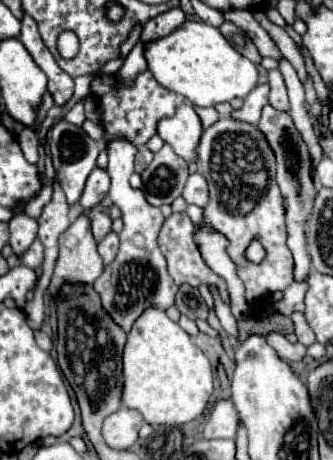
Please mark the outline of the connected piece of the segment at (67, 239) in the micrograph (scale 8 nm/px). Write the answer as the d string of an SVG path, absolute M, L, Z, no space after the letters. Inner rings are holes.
M80 215L60 235L60 255L48 287L48 295L58 303L60 289L66 283L92 285L102 275L102 257L96 251L96 241L90 231L90 221Z

